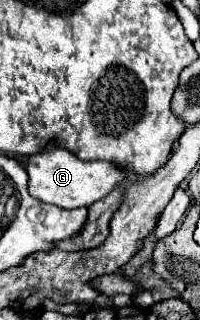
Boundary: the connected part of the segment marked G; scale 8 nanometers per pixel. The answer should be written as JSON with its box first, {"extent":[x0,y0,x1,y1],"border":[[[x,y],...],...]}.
{"extent":[27,148,129,210],"border":[[[47,148],[43,154],[35,154],[29,158],[27,164],[29,172],[29,194],[45,204],[53,204],[65,210],[81,208],[81,206],[91,206],[93,202],[105,198],[111,194],[115,188],[119,188],[129,172],[117,164],[105,162],[105,160],[93,160],[93,162],[83,162],[75,154],[63,148]]]}

